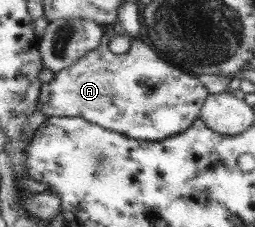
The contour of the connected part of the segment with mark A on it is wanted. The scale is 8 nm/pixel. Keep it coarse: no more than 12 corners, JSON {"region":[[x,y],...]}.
{"region":[[130,37],[42,82],[38,112],[126,138],[184,132],[209,94]]}

